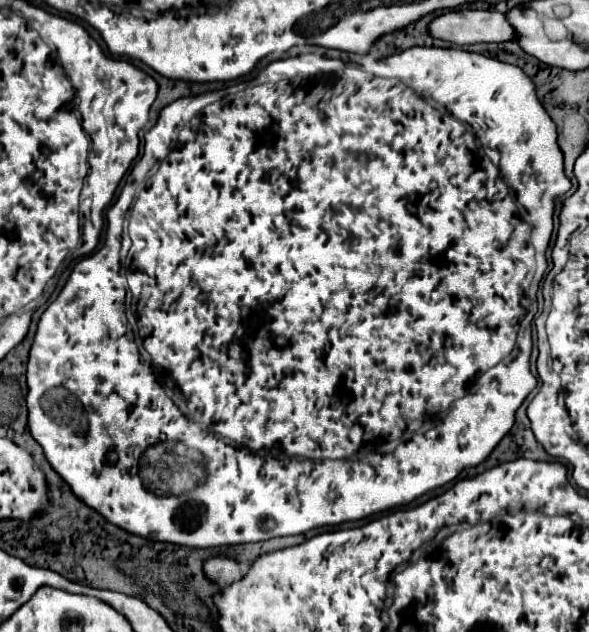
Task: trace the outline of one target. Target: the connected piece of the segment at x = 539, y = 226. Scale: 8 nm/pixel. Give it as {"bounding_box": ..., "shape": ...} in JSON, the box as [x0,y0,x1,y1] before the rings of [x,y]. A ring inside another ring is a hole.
{"bounding_box":[27,48,571,548],"shape":[[[409,48],[409,50],[405,50],[405,52],[399,52],[399,54],[393,54],[393,56],[389,56],[389,58],[383,58],[383,60],[375,60],[375,62],[377,62],[377,64],[375,64],[375,66],[373,66],[373,74],[374,74],[374,75],[373,75],[373,74],[365,74],[365,72],[363,72],[363,70],[361,70],[361,67],[362,67],[362,66],[361,66],[361,65],[359,65],[359,64],[356,64],[356,63],[353,63],[353,62],[352,62],[352,64],[351,64],[351,62],[341,62],[341,59],[332,59],[332,58],[327,58],[327,57],[324,57],[324,56],[318,56],[318,55],[316,55],[316,54],[312,54],[312,53],[306,53],[306,54],[301,54],[301,55],[299,55],[299,56],[297,56],[297,58],[287,58],[287,60],[278,60],[278,61],[274,61],[274,62],[272,62],[272,63],[270,63],[270,64],[269,64],[269,66],[267,66],[267,68],[265,68],[265,69],[264,69],[264,70],[262,70],[262,71],[260,71],[260,72],[259,72],[259,73],[258,73],[258,74],[257,74],[257,75],[256,75],[256,76],[255,76],[255,77],[254,77],[254,78],[251,78],[251,79],[248,79],[248,80],[247,80],[247,79],[246,79],[246,80],[245,80],[245,81],[242,81],[242,82],[240,82],[240,81],[238,81],[238,82],[237,82],[237,83],[236,83],[236,84],[233,84],[233,85],[232,85],[232,86],[231,86],[231,85],[230,85],[230,86],[229,86],[229,87],[227,87],[227,88],[225,88],[225,89],[220,89],[220,90],[214,90],[214,91],[211,91],[211,92],[206,92],[206,93],[203,93],[203,94],[200,94],[200,95],[197,95],[197,96],[193,96],[193,97],[185,97],[185,98],[181,98],[181,99],[178,99],[178,100],[175,100],[175,102],[173,102],[173,104],[169,104],[169,106],[165,106],[165,108],[163,108],[163,112],[161,112],[161,114],[159,114],[159,120],[157,120],[157,124],[155,124],[155,126],[153,126],[153,128],[151,128],[151,130],[149,130],[149,132],[147,132],[147,134],[145,134],[145,137],[144,137],[144,138],[145,138],[145,144],[144,144],[144,152],[143,152],[143,155],[142,155],[142,156],[141,156],[141,160],[139,160],[139,162],[136,162],[136,163],[135,163],[135,164],[134,164],[134,166],[133,166],[133,170],[131,170],[131,174],[129,174],[129,178],[127,178],[127,182],[125,182],[125,186],[123,186],[123,190],[121,190],[121,194],[119,194],[119,196],[117,196],[117,200],[115,200],[115,204],[113,204],[113,206],[111,206],[111,208],[109,208],[109,210],[107,210],[107,230],[105,230],[105,242],[103,242],[103,246],[101,246],[101,248],[99,248],[99,250],[95,250],[95,252],[93,252],[93,254],[89,254],[89,256],[85,256],[85,258],[81,258],[81,260],[79,260],[79,262],[77,262],[77,264],[75,264],[75,266],[73,266],[73,272],[71,272],[71,276],[69,276],[69,280],[67,280],[67,282],[65,282],[65,286],[63,286],[63,290],[61,290],[61,292],[59,292],[59,296],[57,296],[57,298],[55,298],[55,302],[51,302],[51,304],[49,304],[49,306],[47,306],[47,310],[45,310],[45,312],[43,312],[43,314],[41,314],[41,318],[39,318],[39,326],[37,326],[37,334],[35,334],[35,340],[33,340],[33,346],[31,346],[31,352],[29,352],[29,366],[27,366],[27,384],[29,384],[29,394],[27,394],[27,408],[29,408],[29,430],[31,430],[31,434],[33,434],[33,438],[35,438],[35,440],[37,440],[37,442],[39,442],[39,444],[41,444],[41,446],[43,446],[43,452],[45,452],[45,456],[47,456],[47,460],[49,460],[49,462],[51,462],[51,466],[53,466],[53,468],[55,468],[55,470],[57,470],[57,474],[59,474],[59,476],[61,476],[61,478],[63,478],[63,480],[65,480],[65,482],[67,482],[67,484],[69,484],[69,486],[71,486],[71,490],[73,490],[73,494],[75,494],[75,496],[77,496],[77,498],[81,498],[81,500],[83,500],[83,502],[85,502],[85,504],[87,504],[87,506],[91,506],[91,508],[93,508],[93,510],[97,510],[97,512],[101,512],[101,516],[105,516],[105,518],[107,518],[107,520],[109,520],[109,522],[111,522],[111,524],[117,524],[117,526],[119,526],[119,528],[125,528],[125,530],[129,530],[129,532],[133,532],[133,534],[137,534],[137,536],[145,536],[145,538],[149,538],[149,540],[161,540],[161,542],[171,542],[171,544],[181,544],[181,546],[189,546],[189,548],[211,548],[211,546],[227,546],[227,544],[245,544],[245,542],[259,542],[259,540],[269,540],[269,538],[275,538],[275,536],[293,536],[293,534],[305,534],[305,532],[309,532],[309,530],[313,530],[313,528],[319,528],[319,526],[335,526],[335,524],[341,524],[341,522],[349,522],[349,520],[361,520],[361,518],[367,518],[367,516],[371,516],[371,514],[377,514],[377,512],[385,512],[385,510],[391,510],[391,508],[395,508],[395,506],[405,506],[405,504],[409,504],[409,502],[413,502],[413,500],[415,500],[415,498],[419,498],[419,496],[421,496],[421,494],[425,494],[425,492],[429,492],[429,490],[433,490],[433,488],[439,488],[439,486],[443,486],[443,484],[447,484],[447,482],[451,482],[451,480],[455,480],[455,478],[457,478],[457,476],[459,476],[459,474],[461,474],[461,472],[463,472],[463,470],[465,470],[465,468],[469,468],[469,466],[477,466],[477,464],[481,464],[481,462],[483,462],[483,460],[485,460],[485,458],[487,458],[487,456],[489,456],[489,454],[491,454],[491,450],[493,450],[493,448],[495,448],[495,446],[497,446],[497,444],[499,444],[499,442],[501,442],[501,438],[503,438],[503,436],[505,436],[505,434],[507,434],[507,432],[509,432],[509,430],[511,430],[511,426],[513,426],[513,424],[515,424],[515,412],[517,412],[517,408],[519,408],[519,406],[521,406],[521,404],[523,404],[523,400],[525,400],[525,398],[527,398],[527,394],[529,394],[529,392],[531,392],[531,390],[533,390],[533,388],[535,388],[535,386],[537,386],[537,380],[535,380],[535,376],[533,376],[533,374],[531,374],[531,370],[530,370],[530,356],[531,356],[531,352],[532,352],[532,346],[533,346],[533,343],[532,343],[532,330],[531,330],[531,326],[527,326],[527,327],[526,327],[526,328],[524,328],[524,329],[523,329],[523,330],[522,330],[522,331],[521,331],[521,328],[520,328],[520,324],[521,324],[521,322],[522,322],[522,321],[523,321],[523,320],[525,320],[525,318],[523,318],[523,316],[527,316],[527,313],[529,313],[529,312],[530,312],[530,313],[531,313],[531,312],[532,312],[532,314],[530,314],[530,315],[535,315],[535,314],[536,314],[536,313],[537,313],[537,311],[538,311],[538,307],[537,307],[537,302],[536,302],[536,299],[535,299],[535,300],[533,300],[533,301],[532,301],[532,300],[531,300],[531,299],[530,299],[530,298],[529,298],[529,297],[528,297],[528,296],[527,296],[527,291],[528,291],[528,290],[529,290],[529,288],[530,288],[530,286],[531,286],[531,284],[532,284],[532,281],[533,281],[533,285],[532,285],[532,288],[533,288],[533,290],[536,290],[536,291],[537,291],[537,290],[538,290],[538,288],[539,288],[539,285],[540,285],[540,282],[541,282],[541,279],[542,279],[542,278],[543,278],[543,276],[544,276],[544,274],[545,274],[545,268],[547,268],[547,258],[545,258],[545,250],[547,250],[547,246],[549,246],[549,240],[551,240],[551,232],[553,232],[553,210],[555,210],[555,198],[557,198],[557,196],[561,196],[561,194],[565,194],[565,192],[567,192],[567,190],[569,190],[569,188],[571,188],[571,182],[569,182],[569,178],[567,178],[567,176],[565,176],[565,172],[563,172],[563,154],[561,154],[561,150],[559,150],[559,146],[557,146],[557,132],[555,132],[555,124],[553,124],[553,120],[551,120],[551,118],[549,118],[549,114],[547,114],[547,112],[545,112],[545,108],[543,108],[543,106],[541,106],[541,102],[539,102],[539,100],[537,100],[537,94],[535,94],[535,86],[533,86],[533,82],[531,82],[531,78],[529,78],[529,76],[527,76],[527,74],[525,74],[525,72],[523,72],[523,70],[521,70],[521,68],[517,68],[517,66],[513,66],[513,64],[505,64],[505,62],[499,62],[499,60],[493,60],[493,58],[487,58],[487,56],[483,56],[483,54],[473,54],[473,52],[465,52],[465,50],[457,50],[457,48]],[[319,66],[325,66],[325,68],[327,68],[327,66],[345,66],[345,68],[333,68],[333,70],[323,70],[323,68],[319,68]],[[433,102],[439,102],[439,104],[441,104],[441,110],[439,110],[439,108],[435,108],[435,106],[433,106]],[[467,126],[471,126],[471,128],[473,128],[473,132],[475,132],[475,136],[477,136],[477,140],[479,140],[479,142],[481,142],[481,144],[482,144],[482,148],[481,148],[481,146],[479,146],[479,144],[477,144],[477,140],[475,140],[475,136],[473,136],[473,134],[471,134],[471,132],[469,132],[469,128],[467,128]],[[158,152],[165,152],[165,156],[167,156],[167,158],[165,158],[165,156],[161,156],[161,158],[159,158],[159,160],[155,160],[155,156],[156,156],[156,155],[157,155],[157,154],[159,154],[159,153],[158,153]],[[158,163],[159,163],[159,168],[157,168],[157,172],[155,172],[155,174],[153,174],[153,176],[149,176],[149,178],[147,178],[147,176],[148,176],[148,172],[149,172],[149,171],[150,171],[150,170],[151,170],[151,169],[152,169],[152,168],[153,168],[153,167],[154,167],[154,166],[156,166],[156,164],[158,164]],[[146,178],[147,178],[147,186],[145,186],[145,188],[143,188],[143,190],[141,190],[141,194],[139,194],[139,198],[137,198],[137,202],[135,202],[135,192],[136,192],[136,194],[137,194],[137,184],[139,184],[139,182],[141,182],[141,181],[145,181],[145,180],[146,180]],[[515,196],[517,196],[517,201],[518,201],[518,202],[519,202],[519,204],[521,204],[521,205],[520,205],[520,206],[522,206],[522,207],[523,207],[523,208],[525,208],[525,210],[527,210],[527,213],[526,213],[526,214],[525,214],[525,215],[526,215],[526,218],[522,218],[522,219],[523,219],[523,220],[521,220],[521,218],[519,218],[519,214],[517,214],[517,206],[516,206],[516,200],[515,200],[515,199],[516,199],[516,197],[515,197]],[[134,202],[135,202],[135,208],[133,208],[133,212],[131,212],[131,220],[129,220],[129,236],[131,236],[131,240],[133,240],[133,246],[131,246],[131,250],[129,250],[129,254],[131,254],[131,268],[129,268],[129,270],[127,270],[127,280],[129,280],[129,288],[131,288],[131,294],[133,294],[133,300],[137,300],[137,318],[136,318],[136,314],[135,314],[135,311],[134,311],[134,309],[133,309],[133,308],[132,308],[132,307],[131,307],[131,304],[127,304],[127,307],[128,307],[128,308],[127,308],[127,309],[126,309],[126,316],[125,316],[125,300],[127,300],[127,280],[125,280],[125,276],[121,276],[121,264],[119,264],[119,250],[121,250],[121,232],[123,232],[123,220],[125,220],[125,216],[126,216],[126,214],[127,214],[127,211],[129,211],[129,210],[130,210],[130,208],[131,208],[131,207],[132,207],[132,204],[133,204],[133,203],[134,203]],[[99,288],[101,288],[101,292],[103,292],[103,298],[101,298],[101,296],[99,296],[99,298],[97,298],[97,296],[95,296],[95,294],[93,294],[93,292],[97,292],[97,290],[99,290]],[[253,306],[257,306],[257,310],[259,310],[259,306],[261,306],[261,308],[263,308],[263,312],[259,312],[259,318],[257,318],[257,324],[253,324],[253,320],[251,320],[251,316],[253,316]],[[263,316],[265,316],[265,318],[269,318],[269,320],[271,320],[271,324],[267,324],[267,334],[265,334],[265,336],[271,336],[271,338],[265,338],[265,336],[263,336],[263,334],[261,334],[261,336],[259,336],[259,334],[249,334],[249,332],[247,332],[247,330],[251,330],[251,328],[253,328],[253,326],[257,326],[257,328],[261,328],[261,326],[265,326],[265,320],[263,320]],[[131,326],[132,326],[132,328],[133,328],[133,330],[134,330],[134,331],[135,331],[135,332],[136,332],[136,331],[137,331],[137,330],[138,330],[138,328],[137,328],[137,326],[139,326],[139,336],[141,336],[141,340],[143,340],[143,348],[145,348],[145,350],[147,350],[147,352],[149,352],[149,356],[151,356],[151,364],[153,364],[153,366],[151,366],[151,364],[147,364],[147,362],[145,362],[145,360],[141,360],[141,354],[140,354],[140,352],[139,352],[139,347],[138,347],[138,345],[137,345],[137,344],[136,344],[136,342],[135,342],[135,336],[134,336],[134,333],[133,333],[133,330],[131,330],[131,334],[129,334],[129,328],[131,328]],[[155,370],[157,370],[157,372],[159,372],[159,374],[163,374],[163,376],[165,376],[165,380],[163,380],[163,382],[165,382],[165,386],[167,386],[167,384],[171,384],[171,386],[173,386],[173,390],[175,390],[175,394],[179,394],[179,396],[181,396],[181,400],[183,400],[183,402],[187,402],[187,412],[189,412],[189,414],[191,414],[191,416],[193,416],[193,418],[189,418],[189,416],[187,416],[187,414],[185,414],[185,412],[183,412],[183,410],[181,410],[181,408],[179,408],[179,406],[177,406],[177,404],[175,404],[175,402],[173,402],[173,400],[171,400],[171,398],[169,398],[169,396],[167,396],[167,392],[165,392],[165,388],[163,388],[163,386],[161,386],[161,380],[157,380],[157,376],[155,376]],[[431,410],[435,410],[435,414],[439,414],[439,418],[437,418],[437,420],[435,420],[435,422],[431,422],[431,420],[429,420],[429,416],[431,416]],[[167,440],[173,440],[173,441],[180,441],[180,440],[181,440],[181,442],[185,442],[185,444],[187,444],[187,446],[191,446],[191,448],[199,448],[199,450],[201,450],[201,452],[203,452],[203,456],[205,456],[205,466],[207,466],[207,478],[205,478],[205,482],[203,482],[203,484],[201,484],[201,486],[197,486],[197,488],[195,488],[195,490],[191,490],[191,492],[187,492],[187,494],[185,494],[185,496],[165,496],[165,498],[163,498],[163,496],[155,496],[155,494],[151,494],[151,492],[147,492],[147,490],[145,490],[145,488],[143,488],[143,484],[141,484],[141,478],[139,478],[139,458],[141,458],[141,454],[143,454],[143,452],[145,452],[145,448],[147,448],[147,446],[151,446],[151,444],[155,444],[155,443],[157,443],[157,442],[161,442],[161,441],[167,441]]]}

